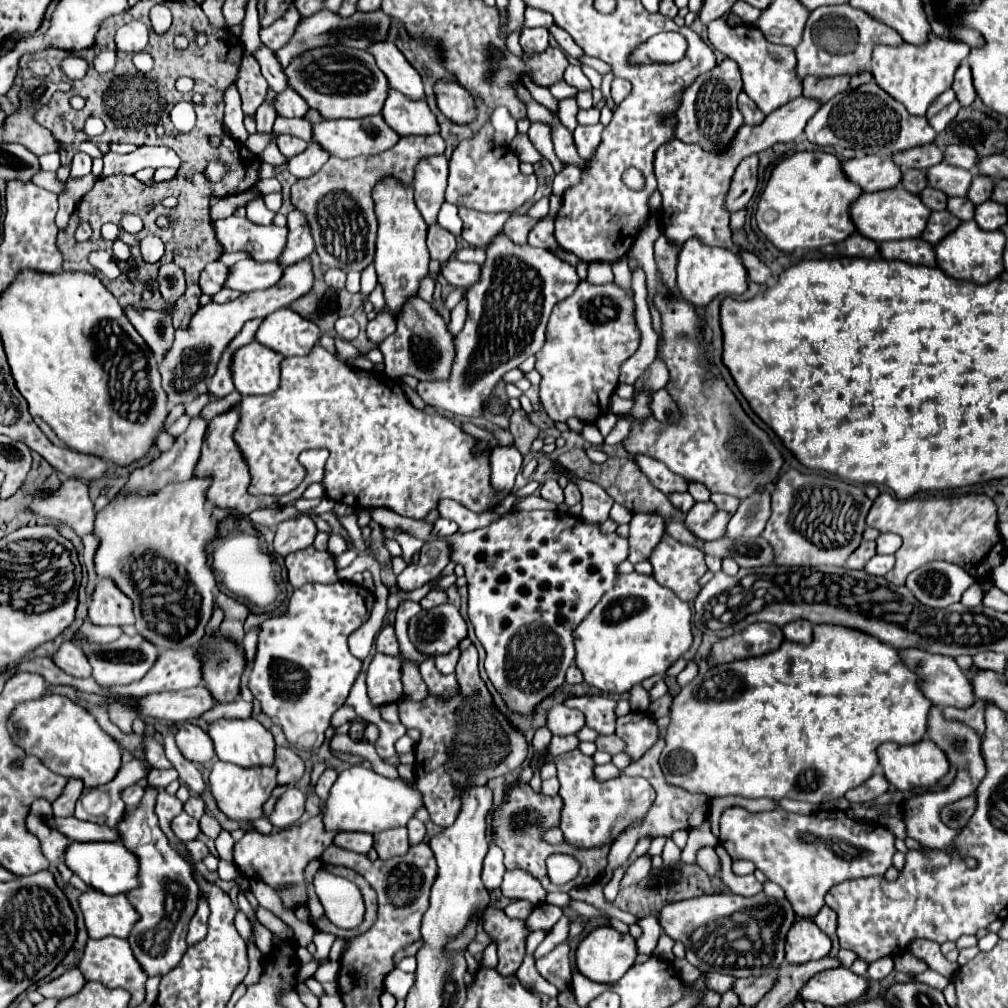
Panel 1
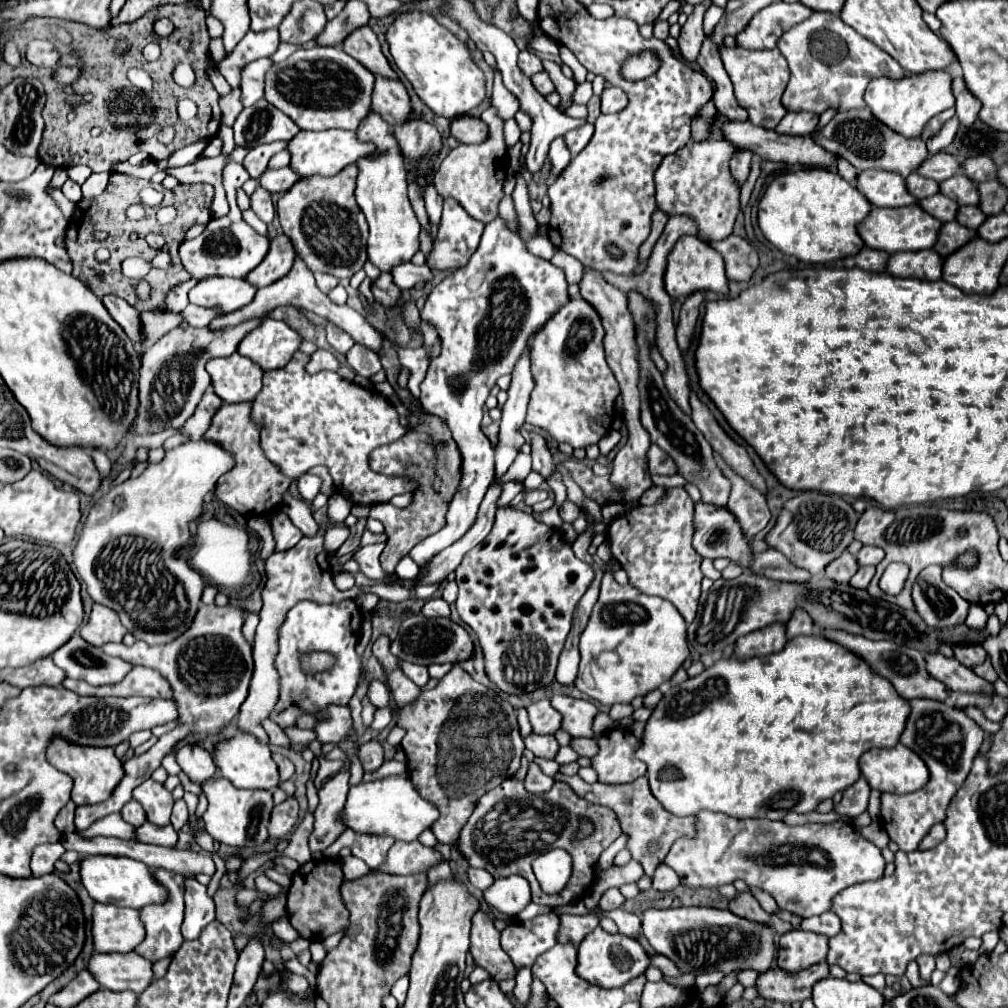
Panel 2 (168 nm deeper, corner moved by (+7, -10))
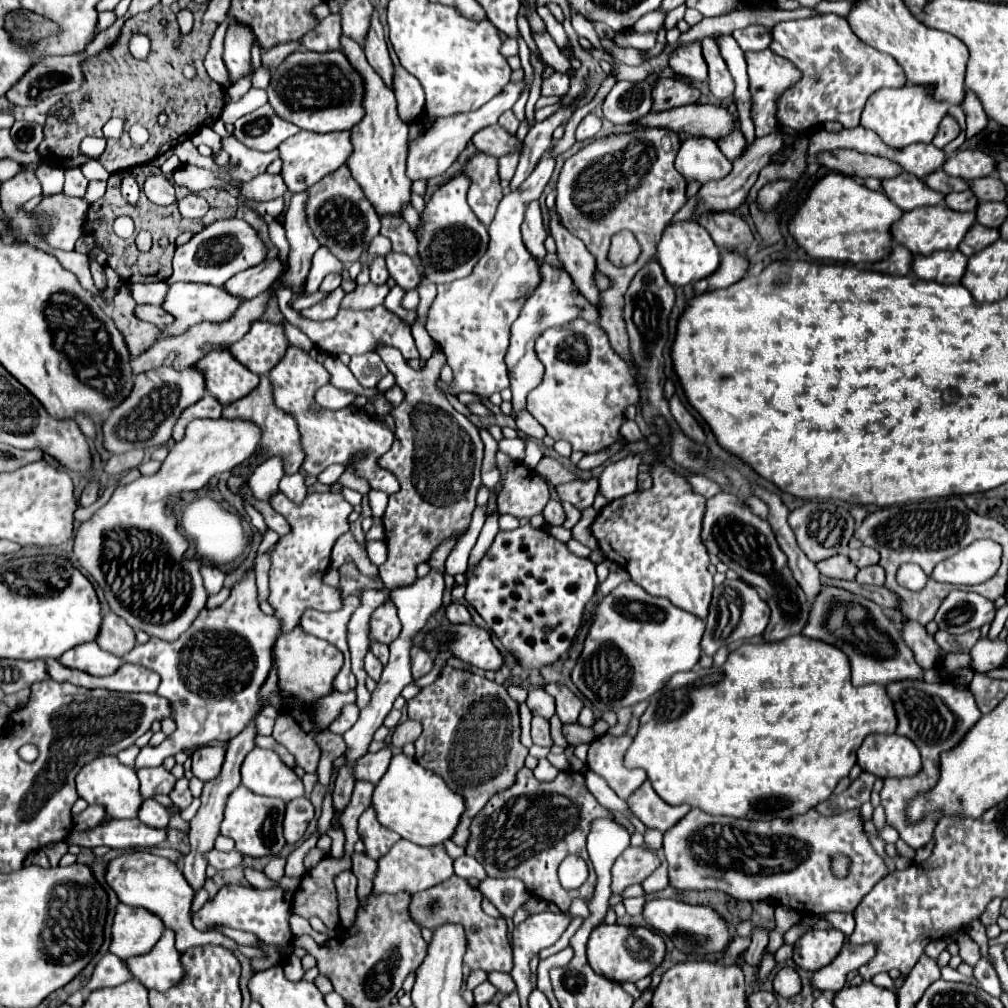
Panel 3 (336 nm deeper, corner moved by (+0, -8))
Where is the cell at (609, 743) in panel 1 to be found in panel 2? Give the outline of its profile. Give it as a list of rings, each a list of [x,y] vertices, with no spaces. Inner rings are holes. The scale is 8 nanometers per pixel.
[[[576,737],[576,739],[572,739],[570,747],[572,747],[580,757],[594,757],[594,753],[598,753],[598,743],[596,743],[596,739]]]

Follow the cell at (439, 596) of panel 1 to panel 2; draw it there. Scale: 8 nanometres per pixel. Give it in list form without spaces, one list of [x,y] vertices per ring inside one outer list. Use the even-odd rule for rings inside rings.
[[[430,599],[422,607],[422,615],[426,615],[426,617],[448,617],[450,607],[448,607],[448,603],[444,599]]]

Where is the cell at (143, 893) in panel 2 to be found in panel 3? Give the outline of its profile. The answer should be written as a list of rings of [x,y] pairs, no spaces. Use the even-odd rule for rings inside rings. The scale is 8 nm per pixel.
[[[125,853],[107,865],[105,879],[115,889],[121,903],[133,907],[145,907],[157,913],[163,919],[163,923],[175,931],[175,943],[181,953],[189,947],[211,943],[211,945],[221,945],[231,952],[238,951],[250,959],[265,957],[265,953],[260,949],[239,945],[223,933],[197,931],[191,923],[191,903],[195,899],[195,891],[183,877],[183,871],[165,857],[157,857],[151,853]]]

